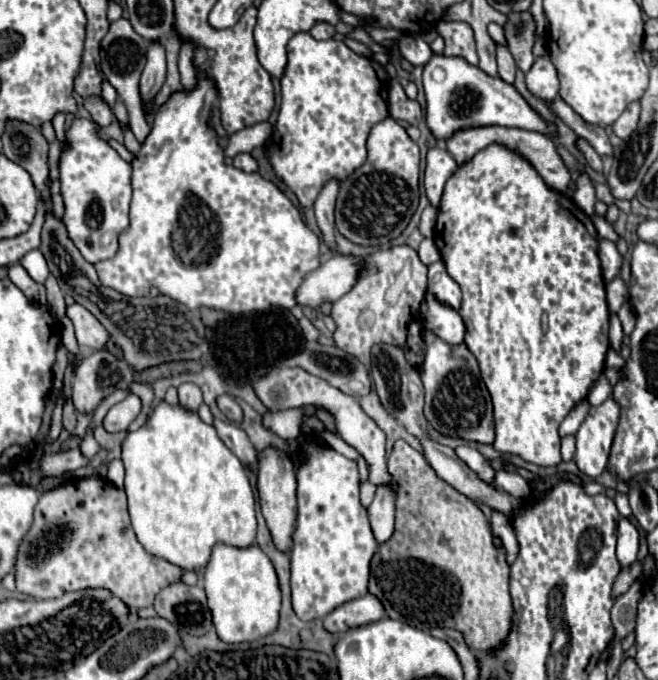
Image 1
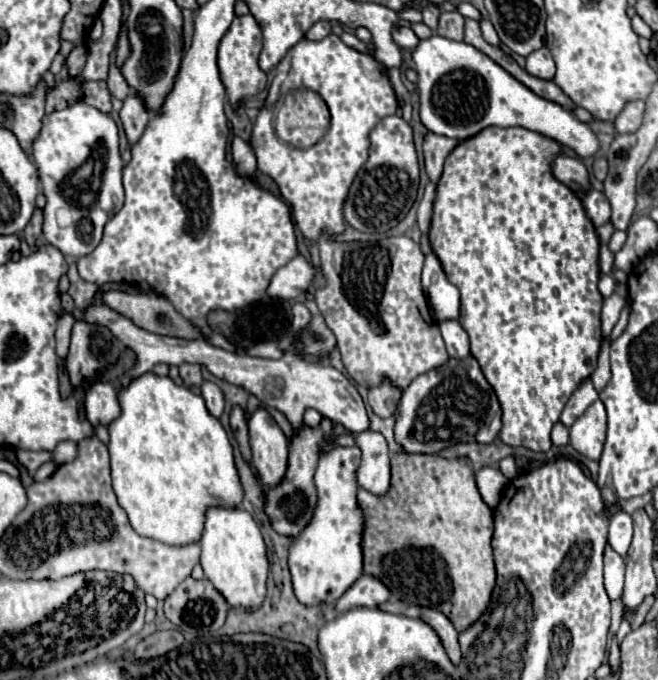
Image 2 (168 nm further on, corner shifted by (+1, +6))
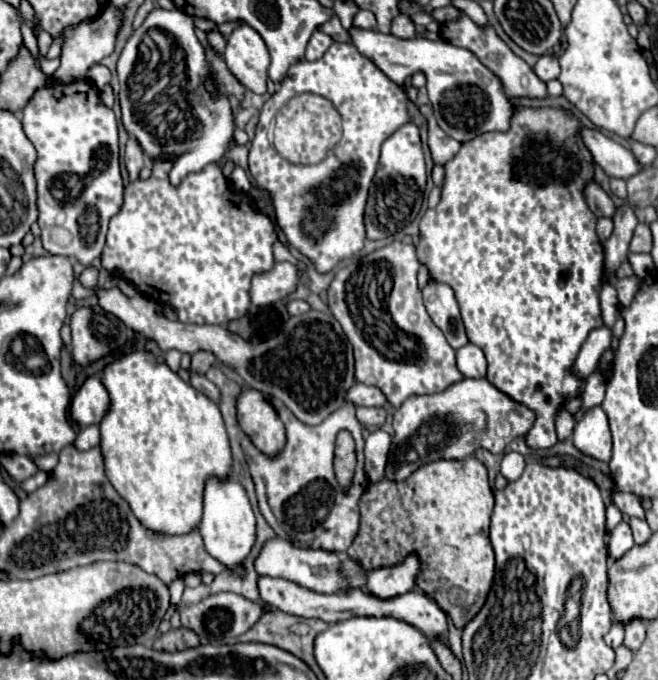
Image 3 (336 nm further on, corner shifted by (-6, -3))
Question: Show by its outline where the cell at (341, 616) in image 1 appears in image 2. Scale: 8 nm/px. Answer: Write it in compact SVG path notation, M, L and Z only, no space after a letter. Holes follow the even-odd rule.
M361 575L343 595L341 599L335 603L335 609L339 613L355 609L355 607L379 607L381 603L389 601L391 593L389 589L385 589L385 585L381 585L381 581L377 581L375 577L369 575Z

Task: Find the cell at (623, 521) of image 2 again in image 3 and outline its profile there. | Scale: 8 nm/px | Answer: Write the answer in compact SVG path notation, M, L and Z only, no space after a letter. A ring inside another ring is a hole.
M620 522L616 528L610 530L608 534L608 556L610 558L620 558L624 556L624 552L628 552L634 546L632 540L632 530L626 522Z

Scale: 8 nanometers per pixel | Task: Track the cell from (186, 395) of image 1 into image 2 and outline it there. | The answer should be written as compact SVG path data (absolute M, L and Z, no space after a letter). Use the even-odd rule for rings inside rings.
M181 363L181 365L179 365L179 375L181 375L185 387L201 385L201 383L203 383L201 367L199 367L199 365L193 365L193 363Z

